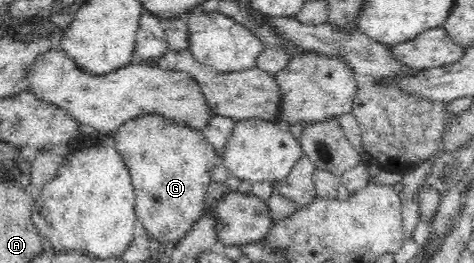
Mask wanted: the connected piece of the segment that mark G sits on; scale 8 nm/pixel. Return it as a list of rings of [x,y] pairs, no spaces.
[[[160,113],[141,115],[125,121],[112,133],[116,150],[121,154],[135,188],[136,218],[143,225],[151,239],[157,239],[163,246],[179,244],[193,229],[193,225],[205,214],[206,197],[211,183],[211,171],[220,162],[216,149],[207,141],[202,130],[188,125],[179,125],[165,119]]]

